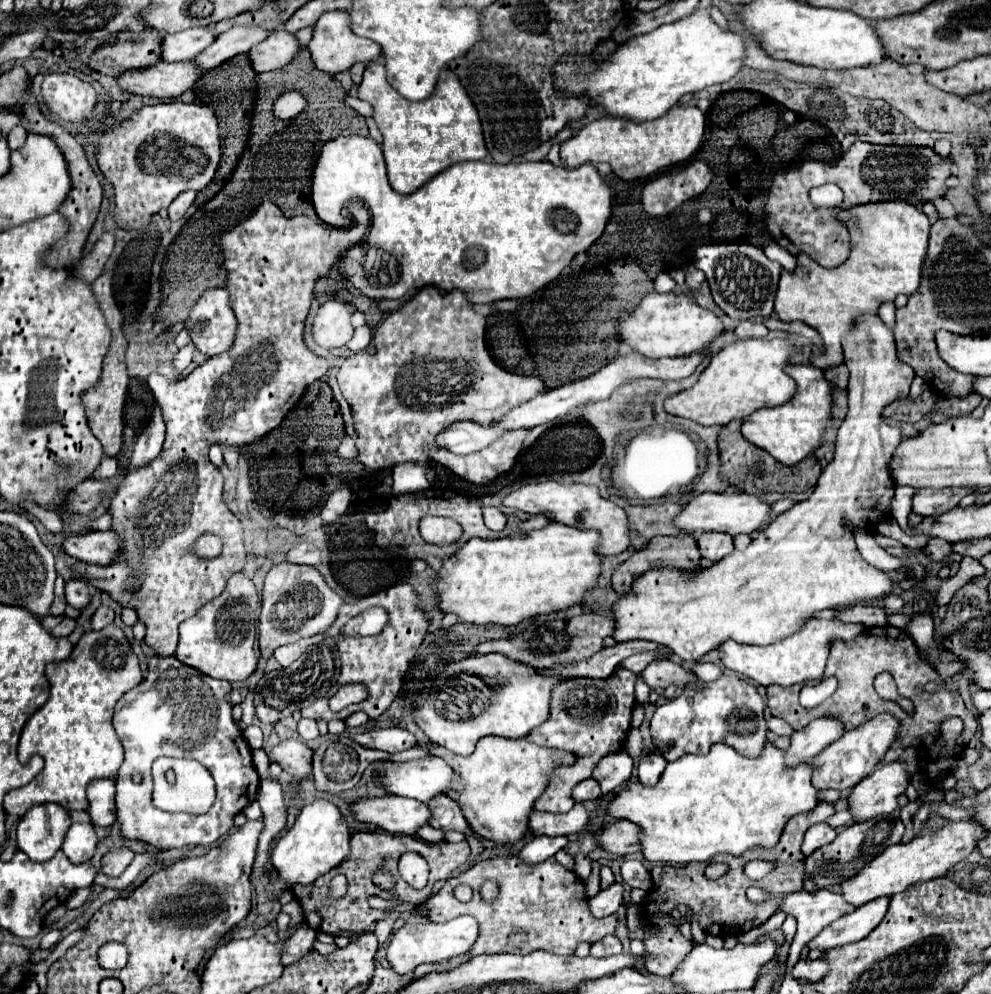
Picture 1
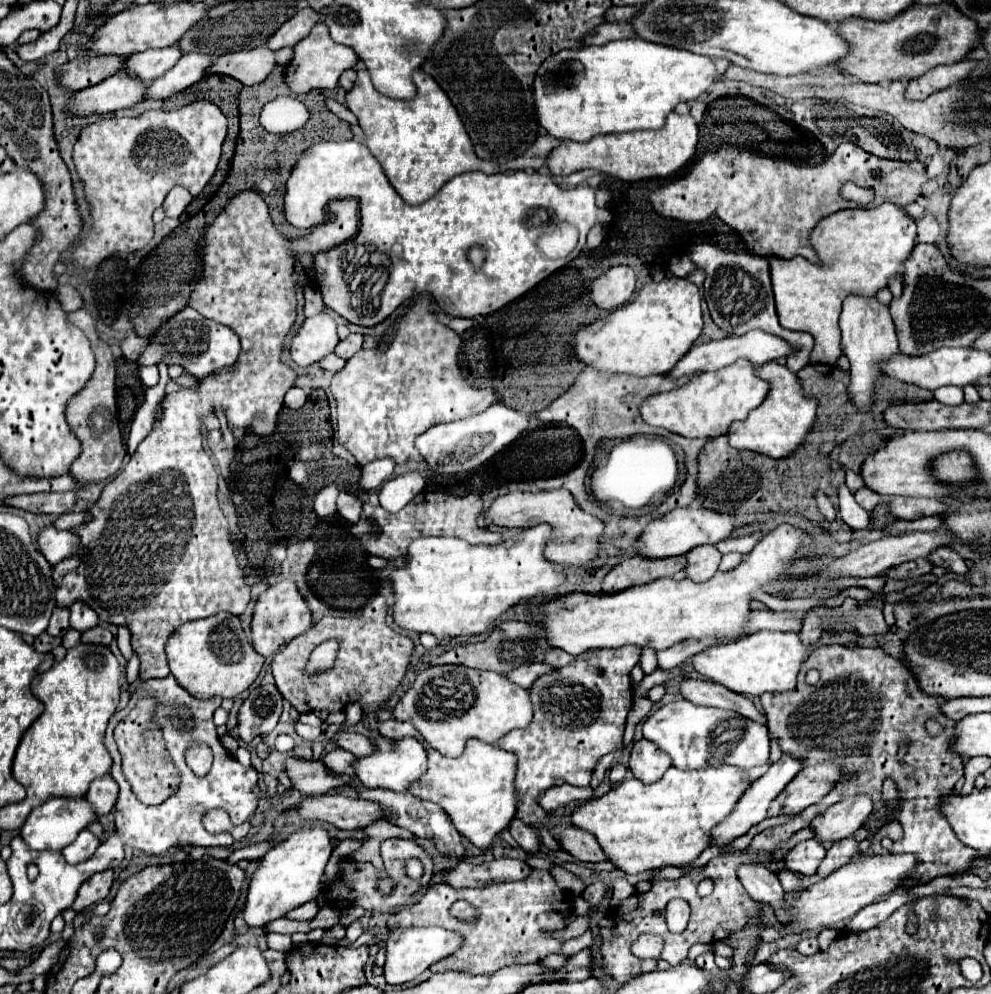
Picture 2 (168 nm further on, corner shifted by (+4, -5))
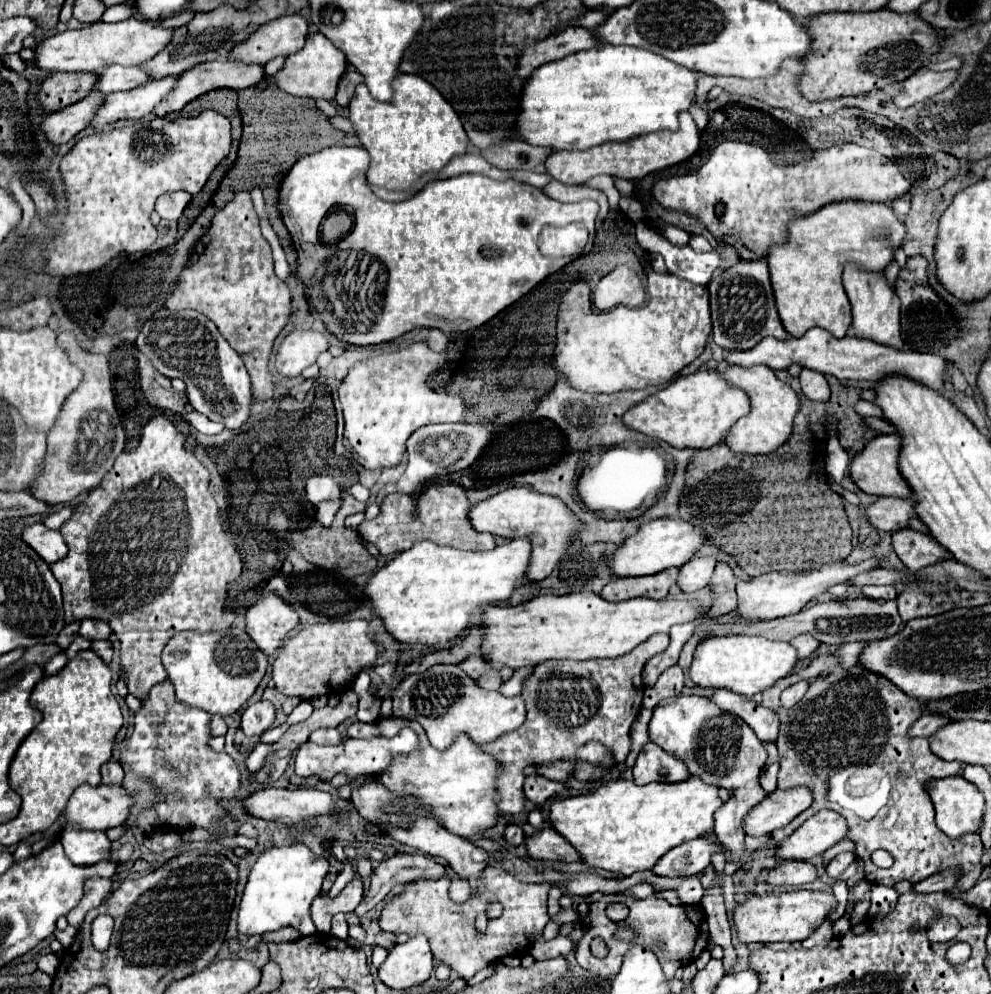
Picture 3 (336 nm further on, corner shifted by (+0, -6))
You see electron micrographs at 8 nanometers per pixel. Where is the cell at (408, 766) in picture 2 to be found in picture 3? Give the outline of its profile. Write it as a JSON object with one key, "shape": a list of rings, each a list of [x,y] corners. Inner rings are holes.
{"shape":[[[401,728],[393,738],[371,738],[371,740],[343,740],[341,744],[313,744],[305,742],[297,748],[295,774],[301,778],[317,776],[321,782],[329,782],[335,774],[345,774],[347,778],[357,778],[359,774],[379,774],[383,772],[393,756],[403,752],[413,752],[417,748],[417,734],[411,728]]]}

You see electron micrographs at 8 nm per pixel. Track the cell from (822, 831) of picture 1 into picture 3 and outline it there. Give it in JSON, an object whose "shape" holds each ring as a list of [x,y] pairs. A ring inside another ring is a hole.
{"shape":[[[779,862],[765,876],[771,886],[803,886],[817,880],[817,868],[809,862]]]}

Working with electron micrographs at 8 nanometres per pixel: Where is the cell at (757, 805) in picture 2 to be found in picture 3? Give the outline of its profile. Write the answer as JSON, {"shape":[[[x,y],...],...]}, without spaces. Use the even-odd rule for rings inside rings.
{"shape":[[[695,838],[691,842],[683,842],[669,850],[659,862],[651,868],[655,876],[667,878],[685,878],[703,872],[709,866],[709,858],[717,852],[717,846],[705,838]]]}

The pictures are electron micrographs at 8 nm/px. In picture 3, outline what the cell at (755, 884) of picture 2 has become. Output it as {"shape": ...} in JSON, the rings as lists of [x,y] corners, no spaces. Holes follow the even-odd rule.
{"shape":[[[679,696],[671,704],[657,706],[649,720],[649,740],[659,744],[667,754],[685,762],[693,776],[729,790],[729,800],[715,812],[713,830],[727,850],[743,858],[745,834],[741,832],[741,820],[747,810],[751,810],[767,794],[759,784],[759,774],[767,762],[763,742],[759,742],[755,732],[739,716],[723,712],[715,702],[699,696]]]}

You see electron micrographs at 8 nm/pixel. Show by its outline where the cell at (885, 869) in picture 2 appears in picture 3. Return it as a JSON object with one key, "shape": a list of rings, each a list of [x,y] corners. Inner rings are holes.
{"shape":[[[781,892],[781,894],[765,894],[765,896],[749,896],[743,904],[733,908],[733,922],[737,936],[743,944],[751,942],[801,942],[811,932],[815,932],[821,922],[827,918],[831,908],[837,906],[833,894],[827,892]]]}

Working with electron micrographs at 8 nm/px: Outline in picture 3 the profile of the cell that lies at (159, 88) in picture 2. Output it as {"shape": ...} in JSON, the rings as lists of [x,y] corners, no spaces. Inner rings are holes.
{"shape":[[[169,76],[157,82],[147,82],[135,90],[115,92],[105,96],[105,102],[97,108],[91,126],[99,128],[105,124],[113,124],[123,118],[143,118],[151,114],[151,110],[169,94],[171,86],[175,86],[177,78]]]}

